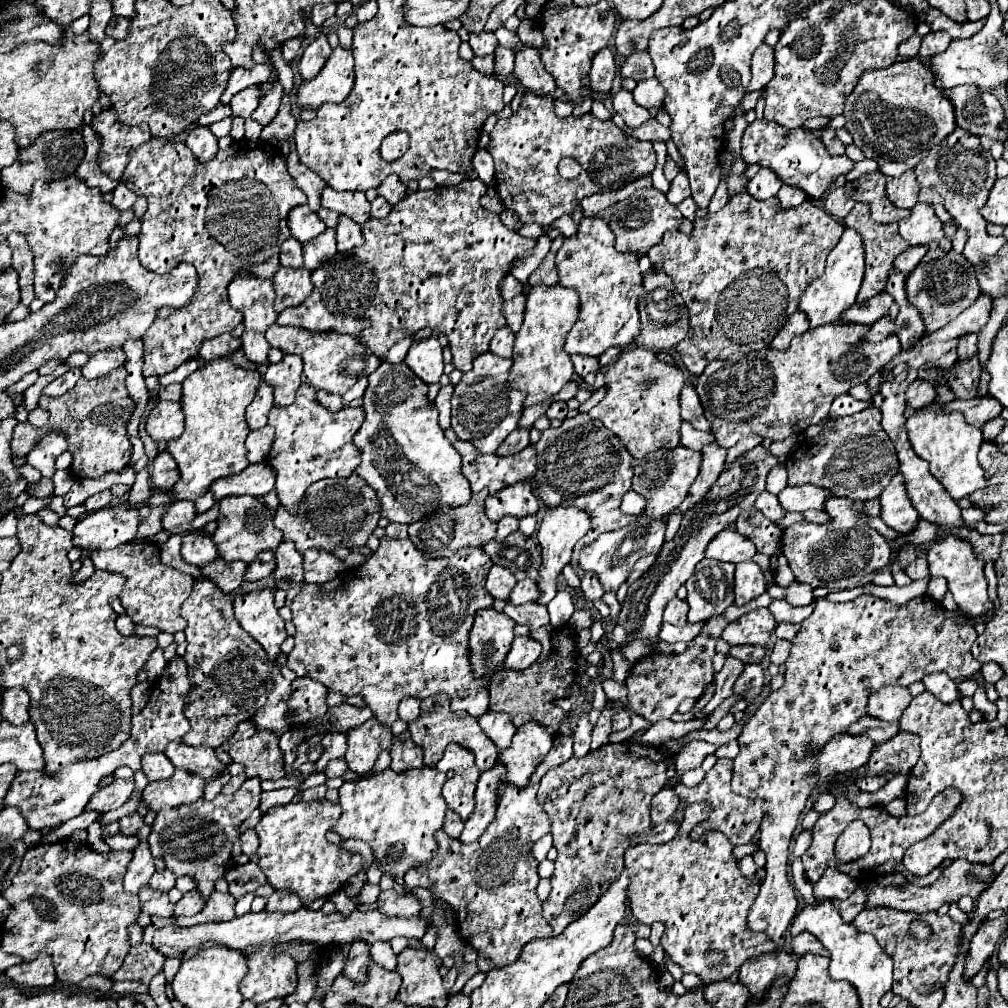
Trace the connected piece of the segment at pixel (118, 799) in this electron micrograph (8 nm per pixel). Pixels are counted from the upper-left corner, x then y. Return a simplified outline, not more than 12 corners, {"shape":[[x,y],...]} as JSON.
{"shape":[[115,779],[99,789],[85,811],[107,813],[121,807],[133,791],[133,779]]}

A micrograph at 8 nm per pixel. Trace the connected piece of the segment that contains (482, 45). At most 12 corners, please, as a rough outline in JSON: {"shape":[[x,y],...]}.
{"shape":[[487,31],[473,33],[469,45],[475,55],[491,55],[497,37]]}

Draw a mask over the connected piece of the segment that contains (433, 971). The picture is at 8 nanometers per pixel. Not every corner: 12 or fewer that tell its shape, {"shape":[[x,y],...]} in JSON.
{"shape":[[399,953],[405,1005],[445,1007],[435,953]]}

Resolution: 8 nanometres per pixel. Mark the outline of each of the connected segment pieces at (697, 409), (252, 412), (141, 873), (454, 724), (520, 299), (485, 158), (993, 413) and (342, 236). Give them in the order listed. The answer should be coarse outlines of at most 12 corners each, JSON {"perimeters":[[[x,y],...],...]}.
{"perimeters":[[[693,385],[681,391],[681,417],[699,431],[711,431]],[[261,381],[245,411],[249,429],[267,425],[273,387]],[[139,843],[123,877],[125,893],[139,895],[155,865],[148,843]],[[437,697],[421,701],[409,723],[413,741],[435,767],[447,743],[469,749],[479,771],[497,747],[469,713]],[[525,295],[503,303],[507,325],[517,333],[523,323]],[[487,149],[473,155],[473,171],[491,185],[495,179],[493,157]],[[993,399],[963,403],[963,417],[975,427],[997,417],[1003,405]],[[341,215],[337,231],[337,251],[363,245],[361,227]]]}

